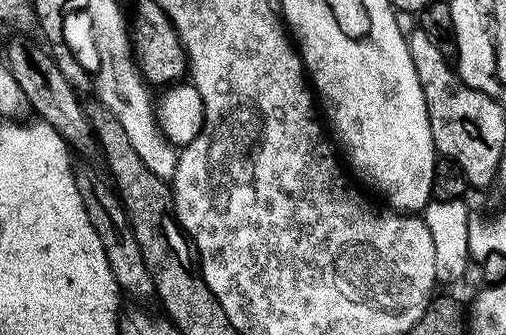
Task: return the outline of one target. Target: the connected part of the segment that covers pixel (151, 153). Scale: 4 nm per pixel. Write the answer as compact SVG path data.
M128 20L121 25L89 25L99 65L92 78L94 98L109 109L121 124L121 129L136 150L145 167L159 178L172 180L178 161L178 150L162 132L155 112L155 103L148 90L148 84L134 58L133 43Z

